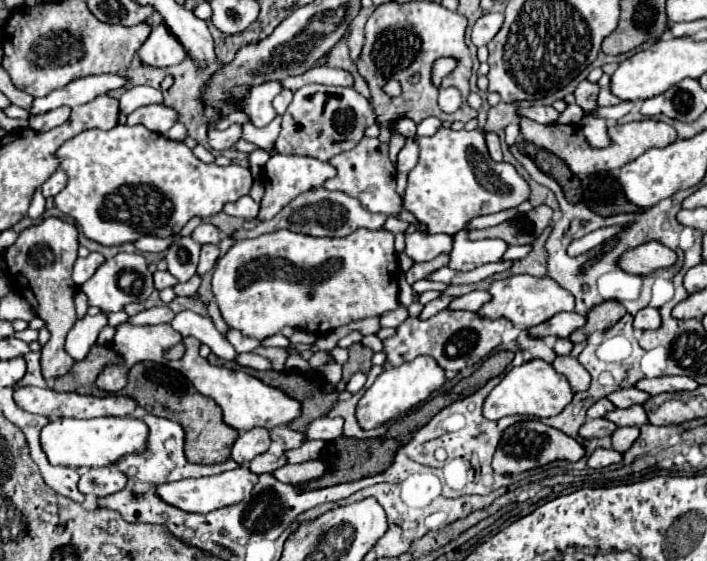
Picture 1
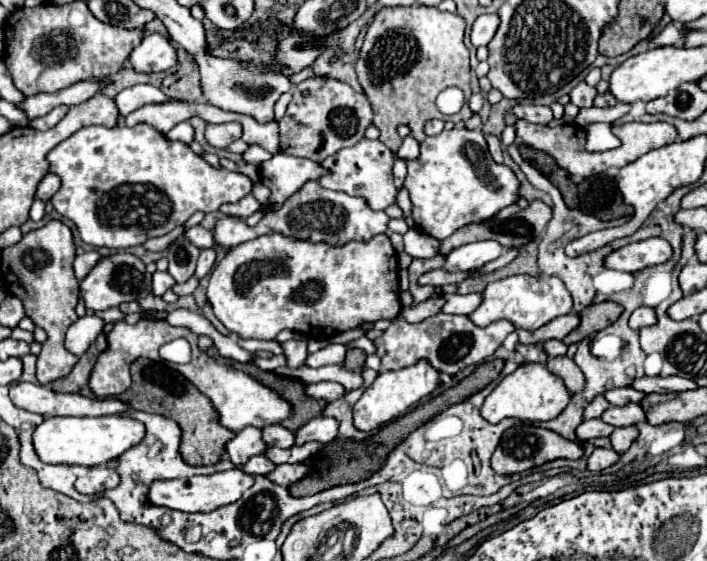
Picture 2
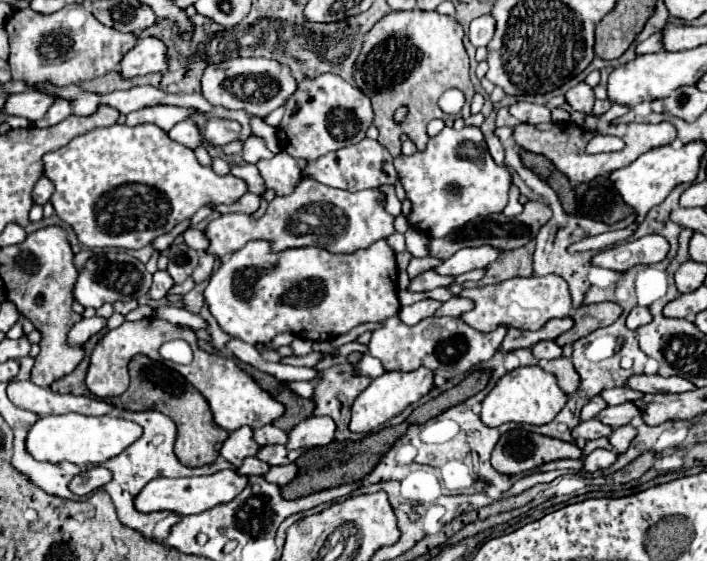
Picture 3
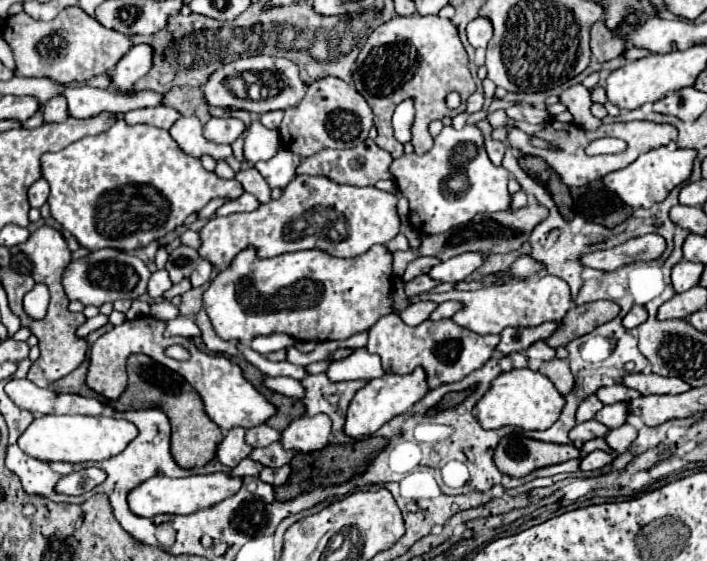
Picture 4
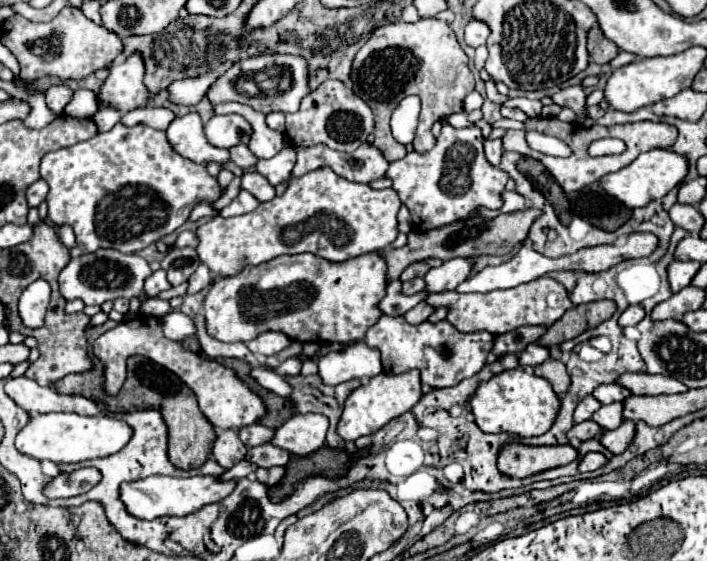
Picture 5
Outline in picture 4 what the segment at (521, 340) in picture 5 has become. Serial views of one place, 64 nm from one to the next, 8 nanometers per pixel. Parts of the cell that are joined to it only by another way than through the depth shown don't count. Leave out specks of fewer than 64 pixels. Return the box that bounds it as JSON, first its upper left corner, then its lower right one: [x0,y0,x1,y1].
[496,322,560,356]

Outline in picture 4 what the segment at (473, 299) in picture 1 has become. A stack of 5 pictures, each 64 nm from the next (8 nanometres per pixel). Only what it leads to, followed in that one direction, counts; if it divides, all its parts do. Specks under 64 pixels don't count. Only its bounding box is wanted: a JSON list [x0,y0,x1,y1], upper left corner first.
[432,302,462,320]

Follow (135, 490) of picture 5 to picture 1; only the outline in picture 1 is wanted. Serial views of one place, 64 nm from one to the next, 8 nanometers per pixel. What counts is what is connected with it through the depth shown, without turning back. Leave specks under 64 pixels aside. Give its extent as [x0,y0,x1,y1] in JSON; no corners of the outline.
[158,466,258,514]

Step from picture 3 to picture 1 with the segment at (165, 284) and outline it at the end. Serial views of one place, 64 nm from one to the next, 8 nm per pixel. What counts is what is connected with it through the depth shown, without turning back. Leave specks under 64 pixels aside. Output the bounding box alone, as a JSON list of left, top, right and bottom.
[154,270,178,290]

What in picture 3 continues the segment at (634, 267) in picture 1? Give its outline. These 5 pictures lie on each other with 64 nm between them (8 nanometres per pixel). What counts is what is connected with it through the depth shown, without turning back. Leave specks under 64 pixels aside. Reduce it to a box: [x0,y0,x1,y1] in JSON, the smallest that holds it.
[592,234,670,272]

